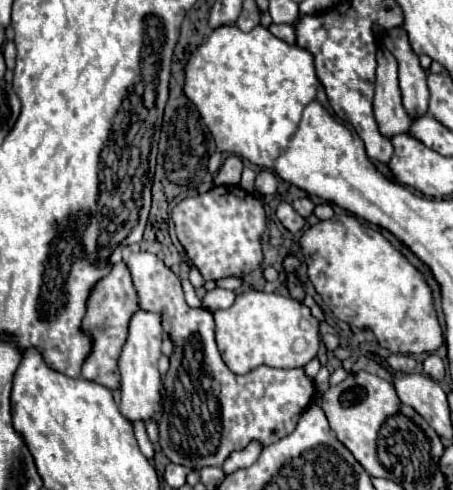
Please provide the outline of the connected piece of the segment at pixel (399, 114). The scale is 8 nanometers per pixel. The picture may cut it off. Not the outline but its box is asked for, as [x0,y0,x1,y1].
[375,47,413,137]

